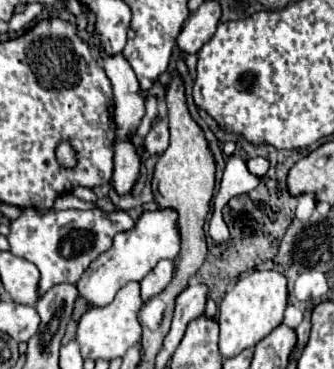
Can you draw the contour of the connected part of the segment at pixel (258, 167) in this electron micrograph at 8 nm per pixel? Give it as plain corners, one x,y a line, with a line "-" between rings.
253,157
253,159
247,161
247,165
249,165
249,171
259,175
259,177
263,177
267,173
267,169
269,169
269,161
265,157

